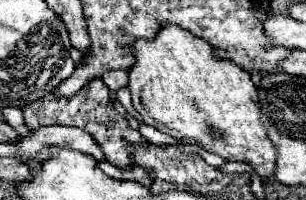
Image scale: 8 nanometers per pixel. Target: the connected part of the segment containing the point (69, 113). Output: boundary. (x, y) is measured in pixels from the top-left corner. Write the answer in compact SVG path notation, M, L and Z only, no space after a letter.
M101 79L89 81L89 85L79 89L79 93L75 93L73 97L53 97L49 93L47 97L33 101L31 105L25 105L23 115L25 115L25 125L29 127L29 131L39 129L41 125L75 125L75 127L81 127L83 131L91 133L91 137L95 137L95 141L103 147L107 161L115 167L133 165L131 143L145 143L147 141L145 137L141 137L139 131L129 127L129 121L121 113L115 111L115 105L109 101L109 89L107 89L107 85L103 85Z

